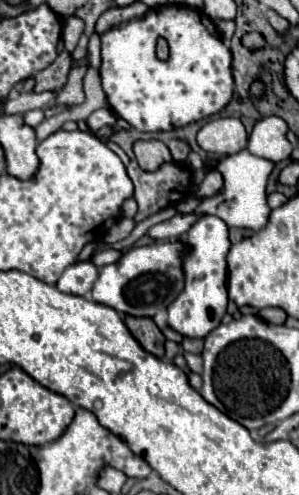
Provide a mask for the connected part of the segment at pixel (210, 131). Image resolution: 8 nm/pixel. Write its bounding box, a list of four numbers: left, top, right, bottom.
[196,117,248,157]

